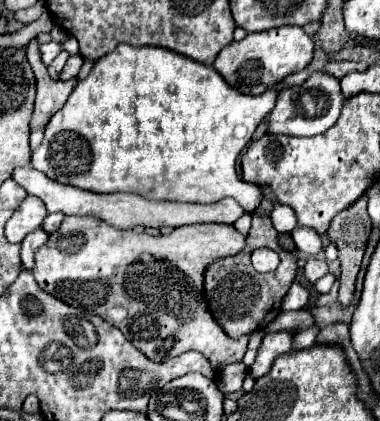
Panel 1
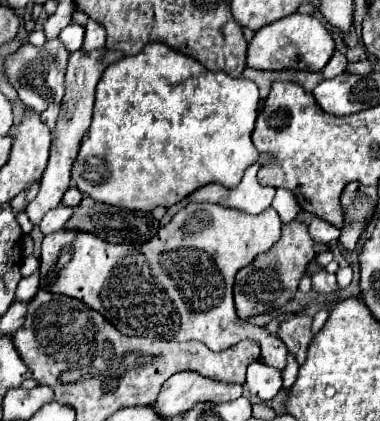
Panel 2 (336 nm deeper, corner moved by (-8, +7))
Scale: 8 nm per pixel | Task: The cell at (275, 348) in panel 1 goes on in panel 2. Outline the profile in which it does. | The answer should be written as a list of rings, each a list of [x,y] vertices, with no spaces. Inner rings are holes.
[[[254,361],[248,367],[246,385],[260,401],[270,401],[282,389],[282,373],[280,369],[274,369],[262,361]]]

